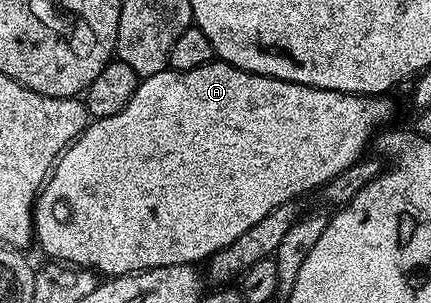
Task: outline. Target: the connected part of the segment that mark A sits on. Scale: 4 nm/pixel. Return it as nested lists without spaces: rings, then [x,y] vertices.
[[[210,62],[186,72],[166,70],[154,76],[144,77],[138,83],[131,102],[127,102],[127,106],[119,110],[119,114],[102,120],[94,119],[53,165],[53,171],[37,193],[37,203],[33,205],[36,247],[41,247],[49,255],[50,261],[67,264],[78,270],[88,270],[105,278],[126,276],[129,272],[142,272],[159,266],[200,265],[219,250],[231,246],[231,242],[235,242],[239,234],[251,230],[255,222],[267,218],[267,214],[271,214],[275,206],[283,206],[287,202],[297,200],[304,192],[313,192],[316,188],[317,191],[324,189],[329,181],[343,174],[347,166],[362,159],[364,152],[361,151],[368,147],[371,137],[378,129],[389,124],[387,122],[392,112],[393,104],[384,95],[355,96],[351,92],[309,88],[305,84],[244,72],[224,62]]]

